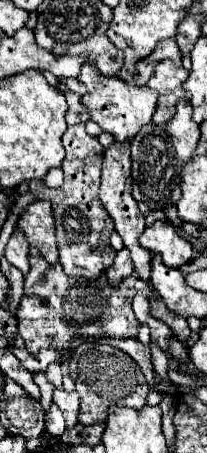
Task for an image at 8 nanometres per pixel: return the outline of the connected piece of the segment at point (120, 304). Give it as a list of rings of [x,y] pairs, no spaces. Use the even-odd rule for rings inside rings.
[[[42,257],[30,261],[30,273],[24,277],[24,297],[20,301],[20,311],[16,315],[18,329],[22,339],[26,341],[26,351],[36,355],[42,349],[64,351],[60,355],[60,363],[68,359],[68,343],[76,337],[116,337],[130,339],[138,335],[138,319],[132,311],[132,299],[136,293],[146,295],[150,301],[150,313],[166,313],[166,325],[172,329],[180,343],[186,343],[190,337],[190,329],[184,317],[168,311],[168,307],[154,297],[150,285],[138,277],[126,277],[116,287],[110,285],[106,271],[98,279],[74,279],[72,287],[70,279],[64,275],[62,265],[50,265]],[[72,291],[72,305],[68,305],[68,293]]]

